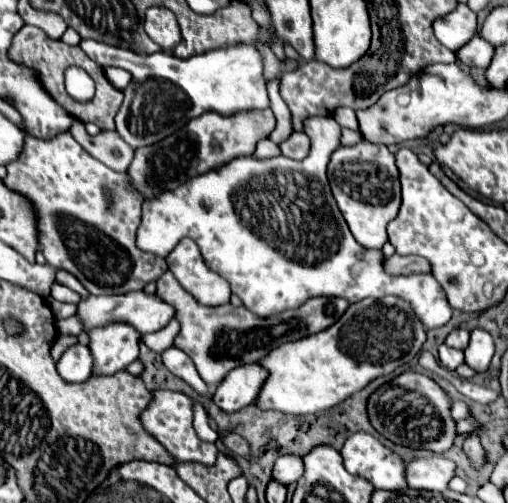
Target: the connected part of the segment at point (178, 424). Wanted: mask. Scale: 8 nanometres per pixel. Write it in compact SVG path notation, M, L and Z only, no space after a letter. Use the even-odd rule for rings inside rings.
M153 391L153 401L147 405L147 409L141 415L143 427L157 437L165 449L177 459L177 461L197 461L205 463L203 457L213 457L217 455L215 443L205 443L197 437L193 429L193 399L187 397L185 393L175 393L175 391Z

